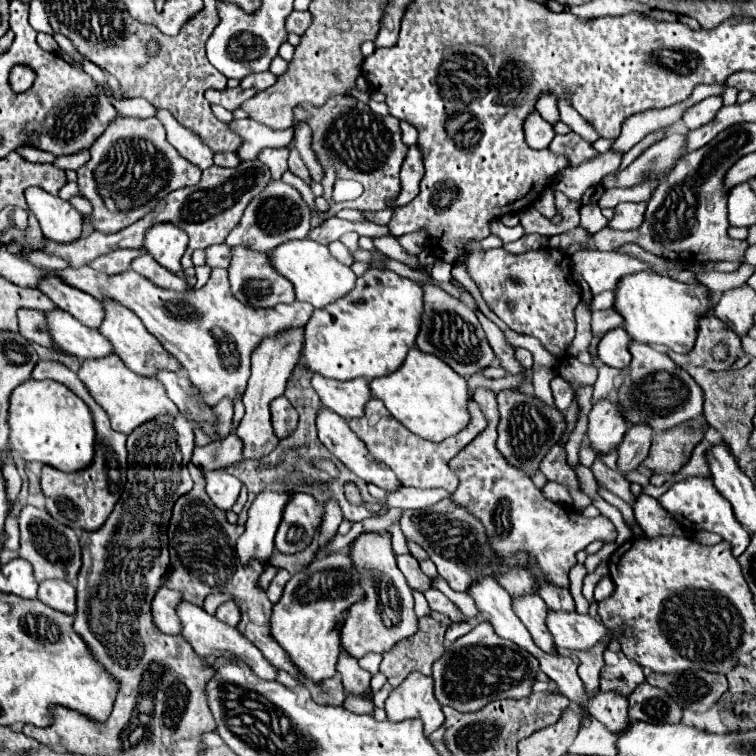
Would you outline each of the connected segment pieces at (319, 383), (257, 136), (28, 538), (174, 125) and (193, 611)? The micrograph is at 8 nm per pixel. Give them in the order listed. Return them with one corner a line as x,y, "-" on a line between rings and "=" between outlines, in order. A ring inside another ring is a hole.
312,374
312,388
320,396
320,402
344,420
362,416
366,400
372,398
368,382
364,378
354,380
332,380
320,374
=
232,120
228,128
240,136
242,144
236,150
236,156
240,160
254,160
264,148
280,148
288,146
292,140
292,128
286,130
272,130
268,126
262,126
254,120
=
26,504
18,516
18,524
20,524
20,558
28,560
34,568
34,578
38,582
48,580
48,578
60,578
66,580
70,584
74,584
78,570
82,566
80,562
80,544
78,544
78,536
72,528
58,524
46,510
34,508
30,504
=
156,110
156,118
164,124
166,132
168,132
168,142
192,164
196,164
198,168
208,168
212,166
212,150
208,146
202,144
202,140
194,134
188,132
184,126
180,126
174,116
168,110
=
180,600
176,612
178,612
178,618
182,622
182,636
184,636
184,640
200,656
228,656
228,658
238,658
238,660
244,660
260,678
264,678
264,680
274,680
276,678
276,668
272,664
268,664
268,660
264,660
264,656
260,656
260,650
256,650
254,644
244,634
240,634
236,628
232,628
232,626
216,620
204,608
200,608
200,606
192,604
192,602
186,602
186,600

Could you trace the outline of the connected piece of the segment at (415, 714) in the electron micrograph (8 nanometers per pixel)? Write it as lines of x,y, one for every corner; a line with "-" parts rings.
412,672
398,688
394,688
386,700
388,720
400,722
404,718
420,718
424,722
424,734
430,736
442,726
444,714
434,698
432,678

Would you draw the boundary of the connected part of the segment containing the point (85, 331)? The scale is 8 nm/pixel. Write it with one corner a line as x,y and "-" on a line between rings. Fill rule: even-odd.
54,308
54,310
44,312
44,316
46,316
46,330
48,330
52,342
60,350
64,350
80,360
100,358
100,356
112,352
112,346
108,344
108,340
104,340
104,336
100,336
100,332
80,324
68,312

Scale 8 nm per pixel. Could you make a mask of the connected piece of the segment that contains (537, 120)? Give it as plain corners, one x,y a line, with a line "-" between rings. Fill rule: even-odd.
532,110
524,122
524,134
526,134
526,142
530,148
542,150
550,146
556,132
554,132
554,126
546,122
538,110

